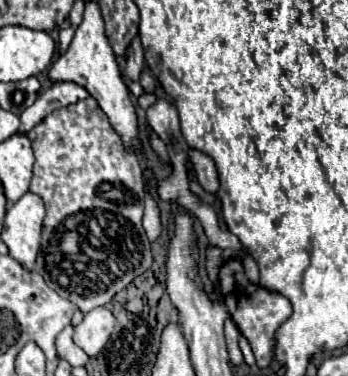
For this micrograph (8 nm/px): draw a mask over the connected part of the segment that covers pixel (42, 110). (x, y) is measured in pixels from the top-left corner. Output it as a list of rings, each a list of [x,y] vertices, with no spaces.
[[[53,82],[49,90],[45,90],[43,94],[39,94],[37,102],[33,106],[29,106],[23,114],[21,114],[21,128],[19,132],[27,134],[33,126],[37,126],[49,112],[75,104],[83,98],[87,98],[87,90],[75,82]]]

